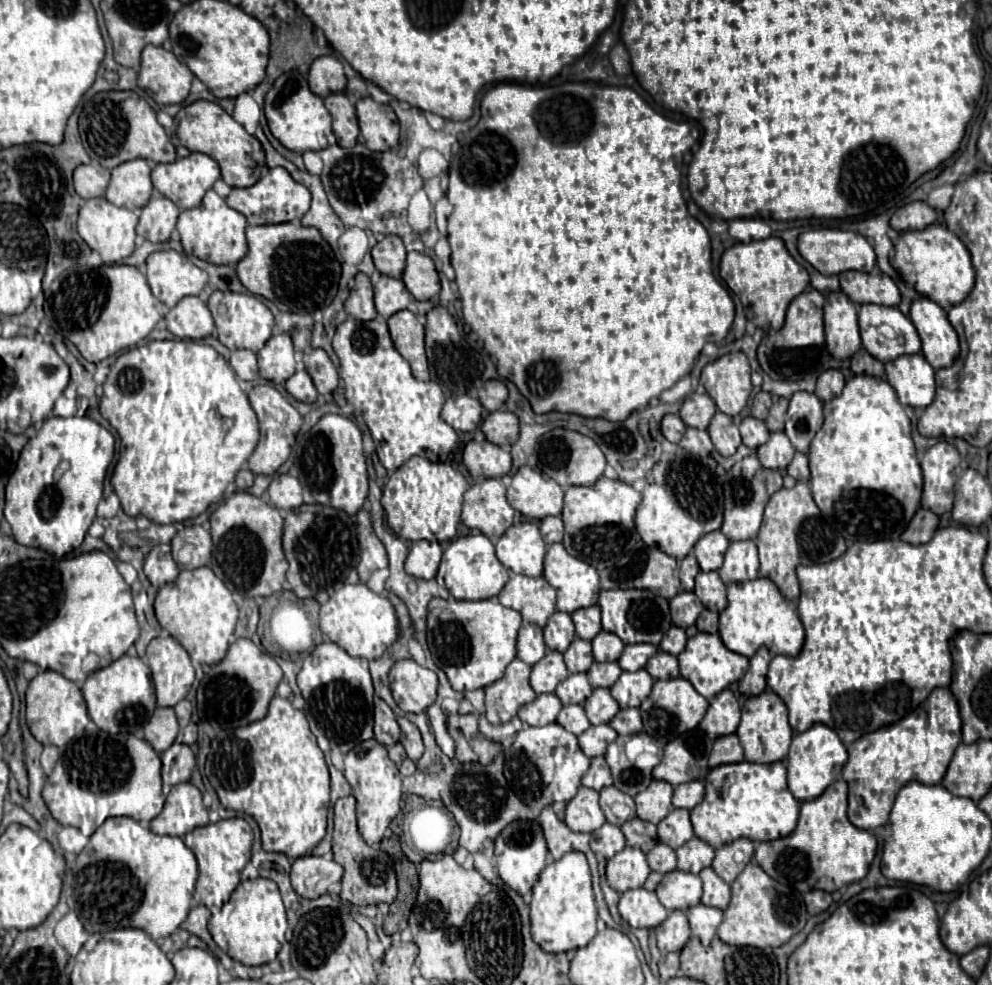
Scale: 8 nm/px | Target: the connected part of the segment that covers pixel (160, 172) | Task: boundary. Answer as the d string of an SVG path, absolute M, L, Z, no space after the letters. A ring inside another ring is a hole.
M190 153L174 163L152 169L152 185L180 209L200 205L204 193L220 179L216 161L204 153Z

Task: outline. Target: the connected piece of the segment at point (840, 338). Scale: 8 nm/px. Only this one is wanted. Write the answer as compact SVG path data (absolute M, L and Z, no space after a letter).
M832 291L826 295L824 327L826 347L832 357L848 359L860 349L856 307L842 291Z

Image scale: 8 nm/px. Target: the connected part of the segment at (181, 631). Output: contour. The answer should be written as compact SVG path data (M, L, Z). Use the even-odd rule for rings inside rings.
M198 567L192 571L182 569L176 581L158 589L154 609L160 627L166 629L188 651L192 661L214 665L226 655L238 621L238 607L232 593L210 567Z

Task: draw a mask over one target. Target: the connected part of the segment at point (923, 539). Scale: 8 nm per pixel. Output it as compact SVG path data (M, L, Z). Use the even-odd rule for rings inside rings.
M920 507L916 511L916 515L912 517L912 521L908 523L906 531L900 535L900 539L910 543L910 545L928 543L932 539L932 535L934 535L936 527L938 527L938 517L932 511Z

